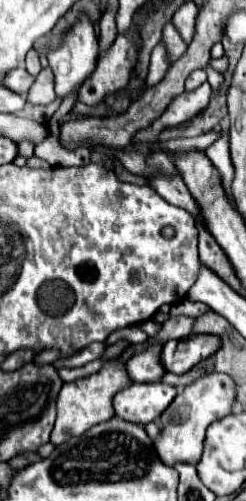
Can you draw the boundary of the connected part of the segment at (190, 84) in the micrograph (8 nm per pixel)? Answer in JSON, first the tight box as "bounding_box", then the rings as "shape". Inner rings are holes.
{"bounding_box":[186,70,206,92],"shape":[[[196,70],[196,72],[192,72],[190,76],[188,76],[188,80],[186,80],[186,90],[190,92],[190,90],[196,90],[202,82],[206,82],[206,70]]]}

